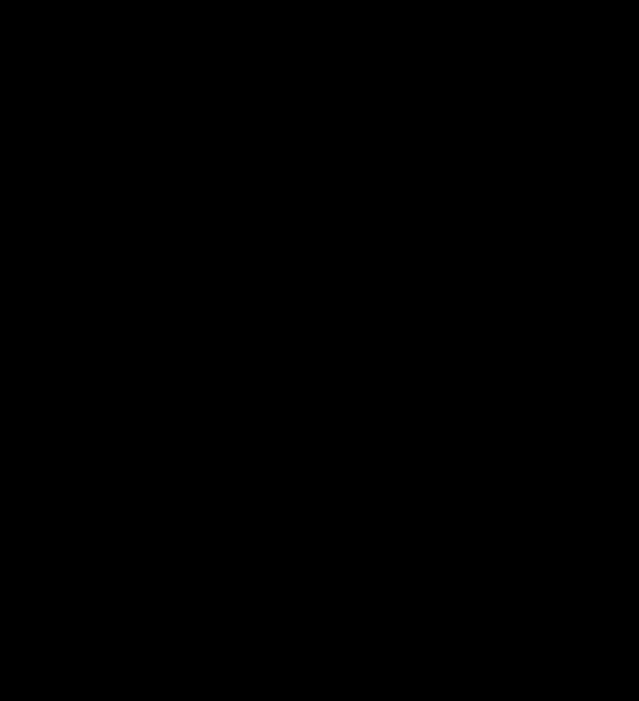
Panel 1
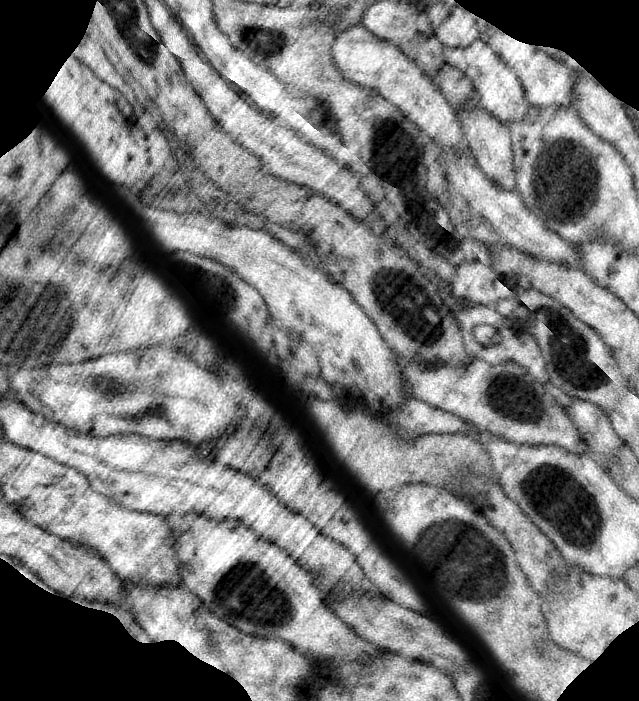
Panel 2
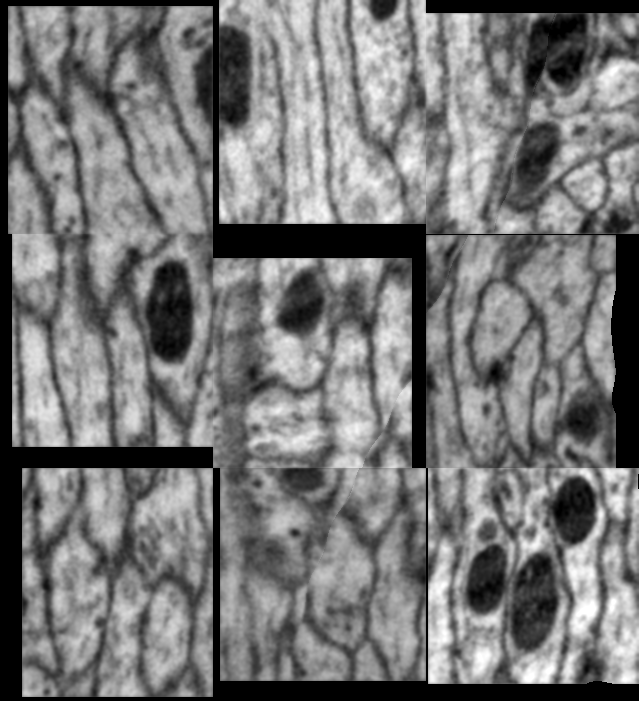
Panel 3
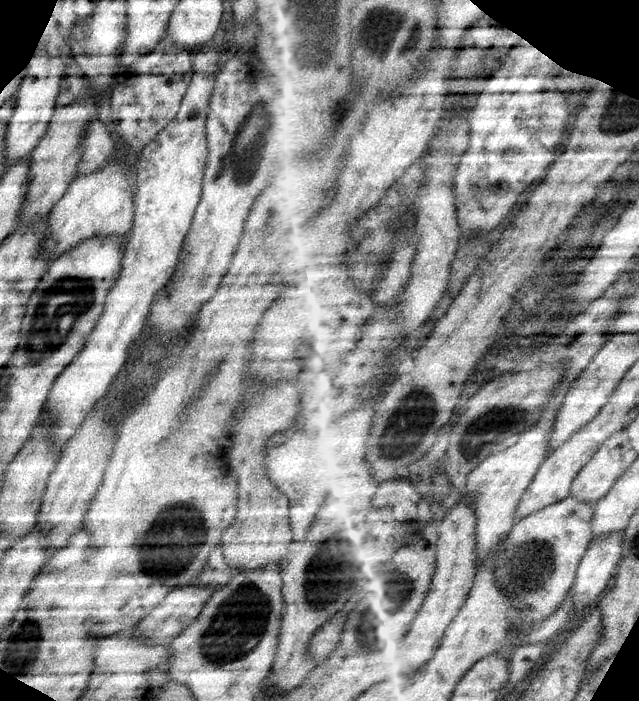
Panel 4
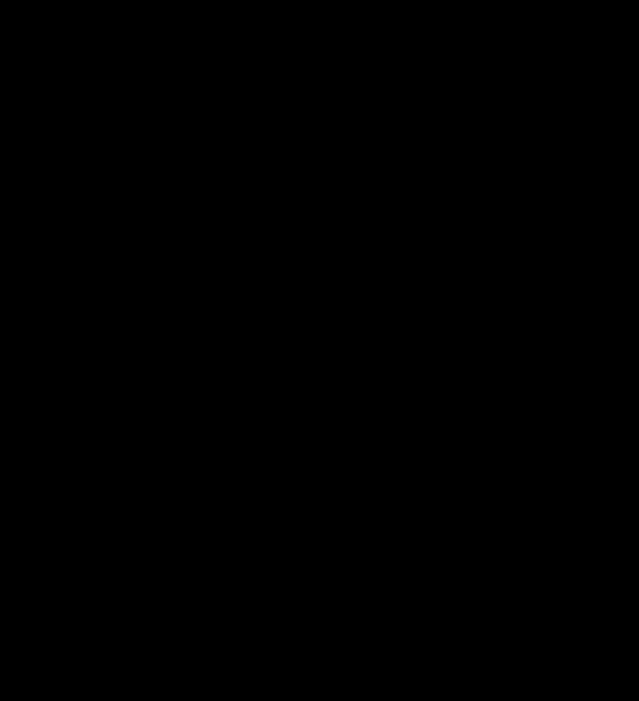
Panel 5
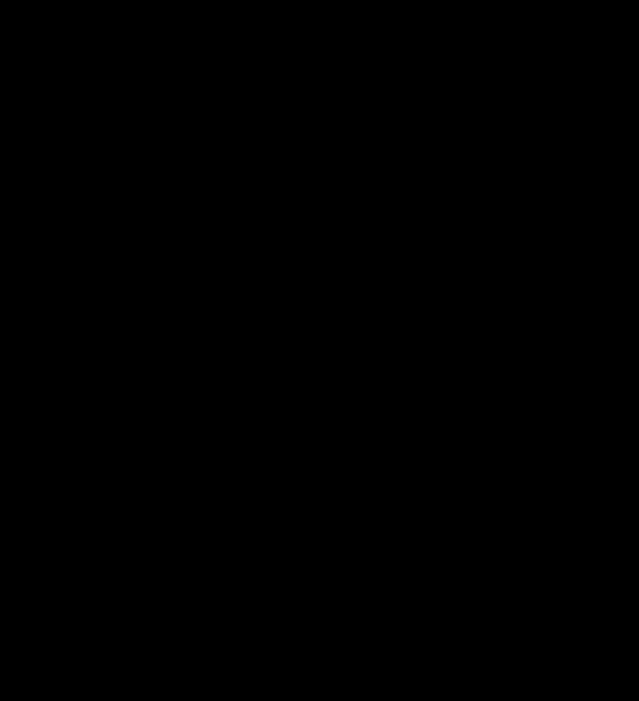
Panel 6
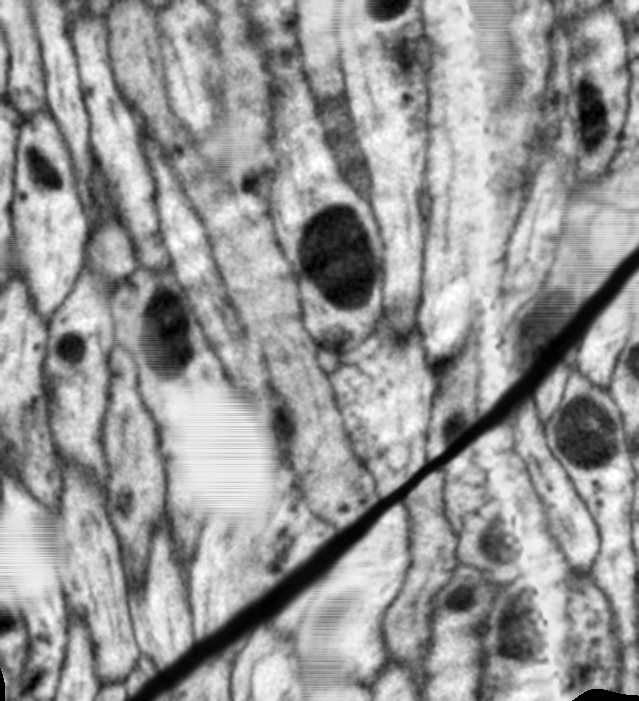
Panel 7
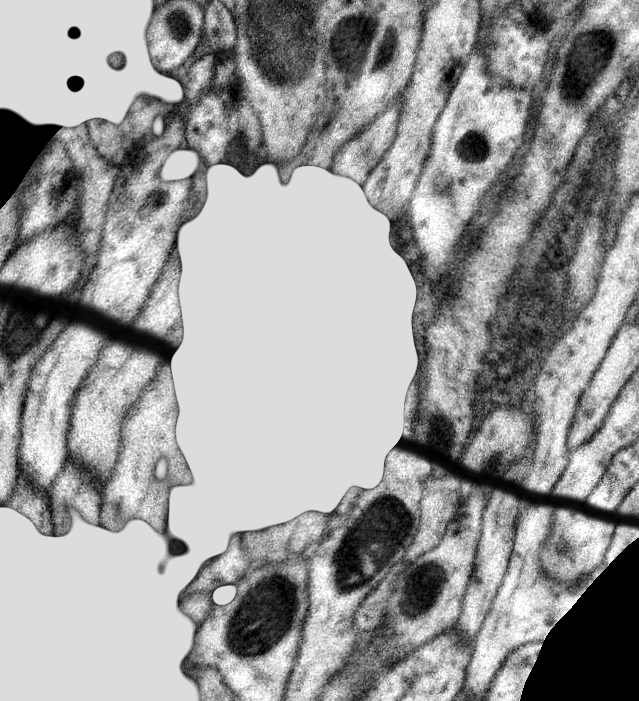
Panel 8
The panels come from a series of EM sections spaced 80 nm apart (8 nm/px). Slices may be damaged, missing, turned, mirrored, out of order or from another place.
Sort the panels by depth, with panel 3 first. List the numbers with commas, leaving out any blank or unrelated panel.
3, 7, 2, 4, 8

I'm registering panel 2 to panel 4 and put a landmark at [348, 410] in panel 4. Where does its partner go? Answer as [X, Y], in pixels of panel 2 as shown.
[379, 361]

